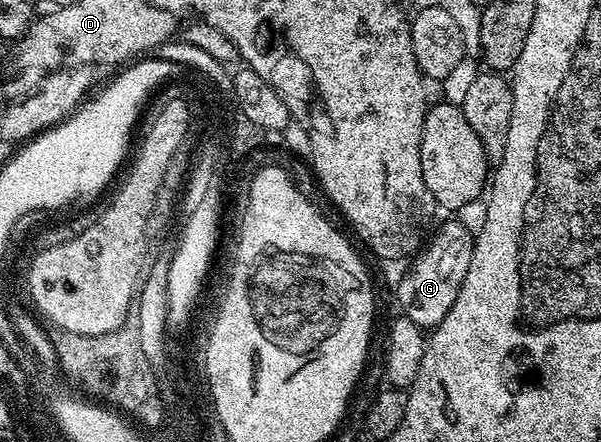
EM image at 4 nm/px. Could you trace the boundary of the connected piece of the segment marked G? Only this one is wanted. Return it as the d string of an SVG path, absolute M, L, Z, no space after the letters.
M451 219L437 229L430 234L429 240L419 252L414 254L410 262L412 265L404 271L395 289L395 297L403 308L400 309L402 316L408 317L424 331L434 329L441 323L441 319L445 319L445 315L449 315L449 307L453 307L461 291L461 283L465 281L465 271L469 271L475 246L474 236L468 229L461 227L457 219Z

